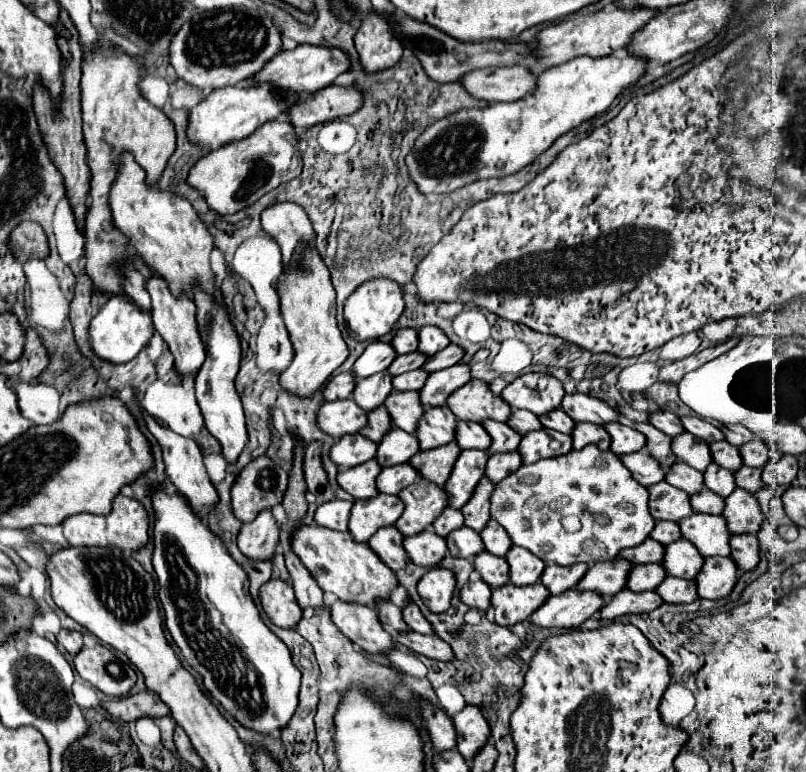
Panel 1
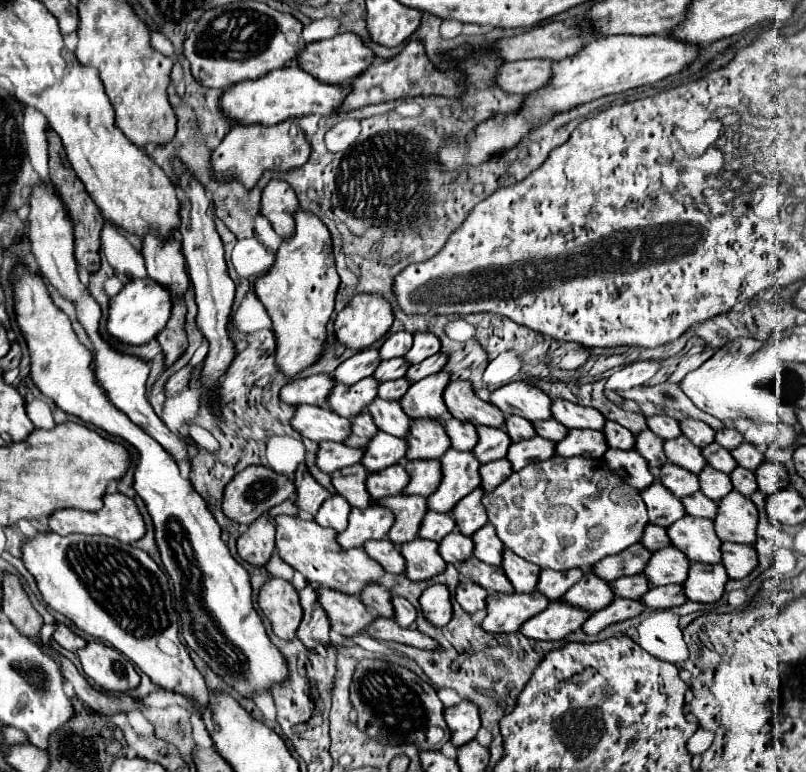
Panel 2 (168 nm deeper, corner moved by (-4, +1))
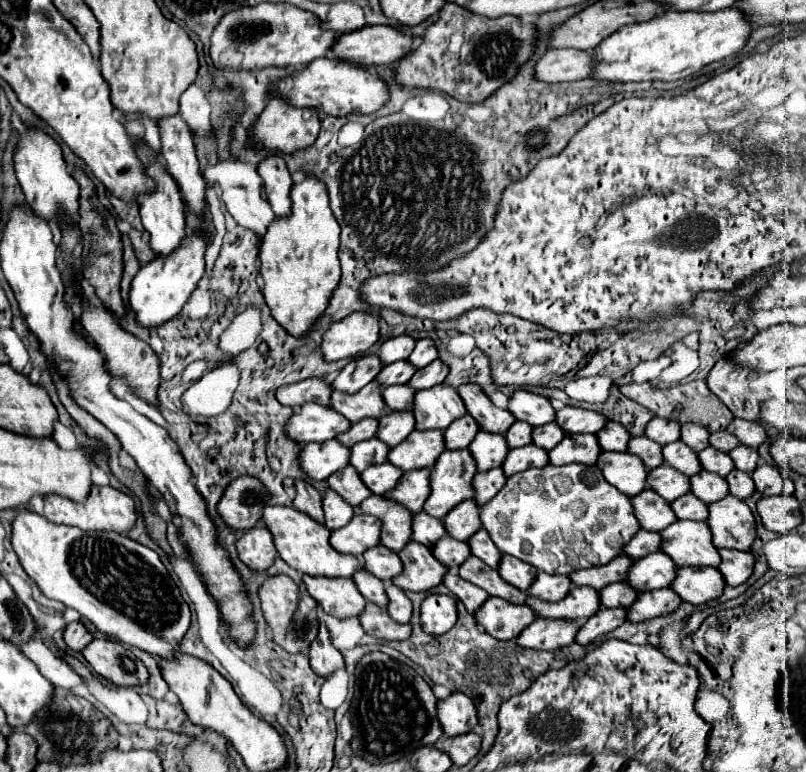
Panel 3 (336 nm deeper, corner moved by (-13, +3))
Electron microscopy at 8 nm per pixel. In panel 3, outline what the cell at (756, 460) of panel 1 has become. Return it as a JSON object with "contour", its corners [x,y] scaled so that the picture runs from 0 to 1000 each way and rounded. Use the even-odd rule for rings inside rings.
{"contour":[[[926,576],[911,579],[903,589],[908,592],[911,605],[918,608],[918,610],[923,610],[923,613],[933,613],[938,608],[938,602],[940,602],[940,587],[938,587],[938,582],[931,582]]]}

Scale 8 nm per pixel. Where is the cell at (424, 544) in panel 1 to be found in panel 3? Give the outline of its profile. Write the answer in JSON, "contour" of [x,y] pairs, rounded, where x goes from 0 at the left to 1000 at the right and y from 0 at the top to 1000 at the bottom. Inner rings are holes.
{"contour":[[[509,701],[494,716],[501,740],[486,750],[489,758],[499,760],[499,766],[531,766],[548,755],[553,737],[543,729],[531,709]]]}

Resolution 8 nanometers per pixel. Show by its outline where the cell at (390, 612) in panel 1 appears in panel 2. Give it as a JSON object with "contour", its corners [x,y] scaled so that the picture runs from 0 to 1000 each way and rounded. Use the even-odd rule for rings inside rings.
{"contour":[[[460,755],[455,758],[450,766],[448,766],[448,778],[455,784],[455,786],[463,786],[470,799],[480,799],[480,802],[488,802],[488,781],[485,781],[485,768],[470,758],[470,755]]]}

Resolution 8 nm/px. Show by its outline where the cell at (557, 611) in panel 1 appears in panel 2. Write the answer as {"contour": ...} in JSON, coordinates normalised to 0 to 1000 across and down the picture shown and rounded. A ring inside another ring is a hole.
{"contour":[[[684,778],[681,786],[664,799],[659,799],[644,817],[659,828],[699,828],[703,820],[718,815],[733,794],[723,794],[723,789],[708,789],[708,784],[699,784],[699,778]]]}

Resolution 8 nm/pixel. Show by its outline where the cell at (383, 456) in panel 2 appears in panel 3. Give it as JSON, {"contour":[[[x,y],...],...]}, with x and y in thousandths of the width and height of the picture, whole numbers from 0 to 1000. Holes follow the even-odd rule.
{"contour":[[[457,569],[457,571],[447,571],[434,582],[434,602],[449,613],[454,605],[467,602],[467,600],[476,600],[479,589],[481,589],[481,576],[476,576],[471,569]]]}

